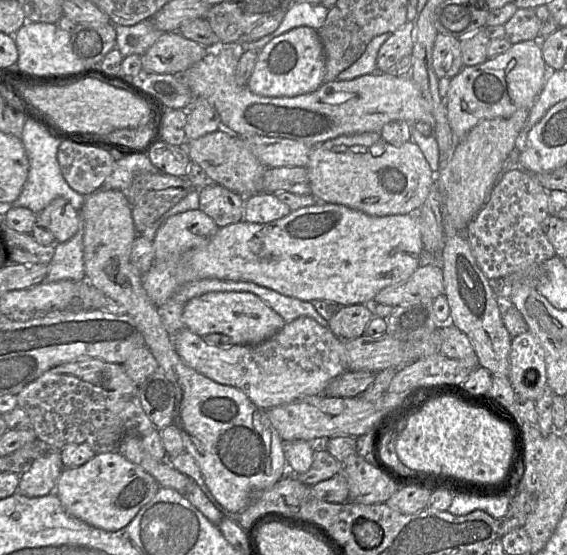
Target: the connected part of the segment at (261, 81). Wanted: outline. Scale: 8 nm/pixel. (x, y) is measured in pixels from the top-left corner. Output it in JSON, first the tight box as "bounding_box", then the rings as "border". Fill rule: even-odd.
{"bounding_box":[247,26,325,97],"border":[[[303,26],[274,38],[260,50],[247,86],[263,97],[295,97],[317,90],[324,75],[325,53],[318,32]]]}

